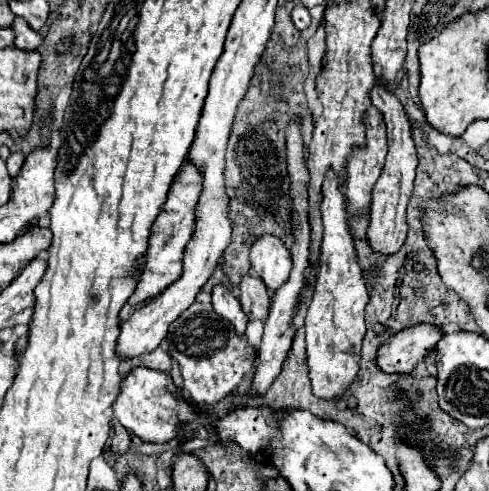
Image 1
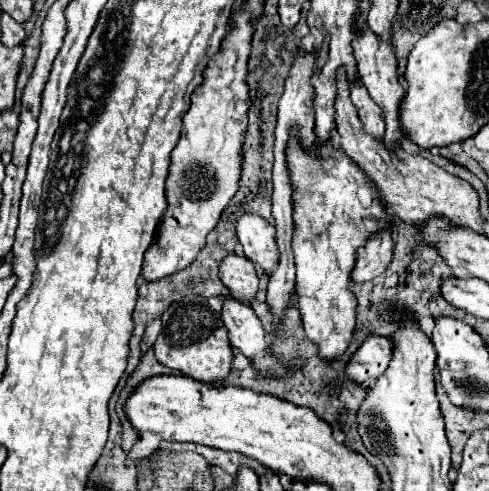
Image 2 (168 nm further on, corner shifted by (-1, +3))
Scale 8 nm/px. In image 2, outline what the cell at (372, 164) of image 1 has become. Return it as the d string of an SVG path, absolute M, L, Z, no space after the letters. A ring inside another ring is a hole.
M350 83L350 99L354 107L358 109L360 121L364 125L364 131L370 133L376 139L384 137L384 115L382 109L372 101L368 91L362 87L362 83Z

